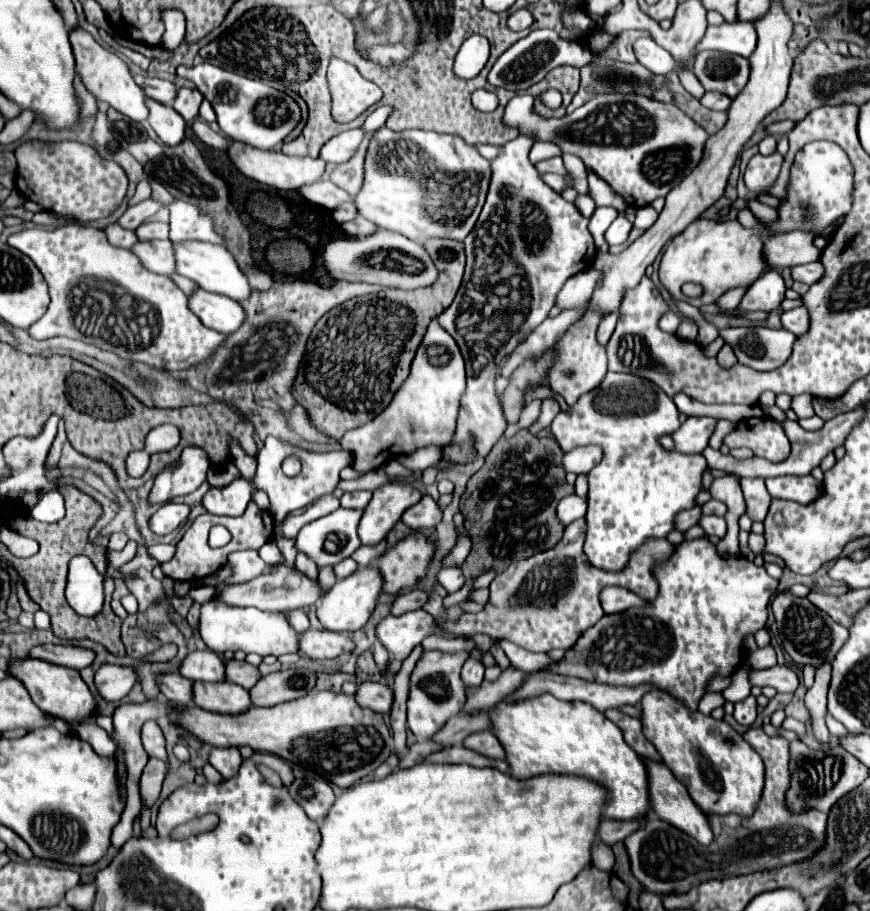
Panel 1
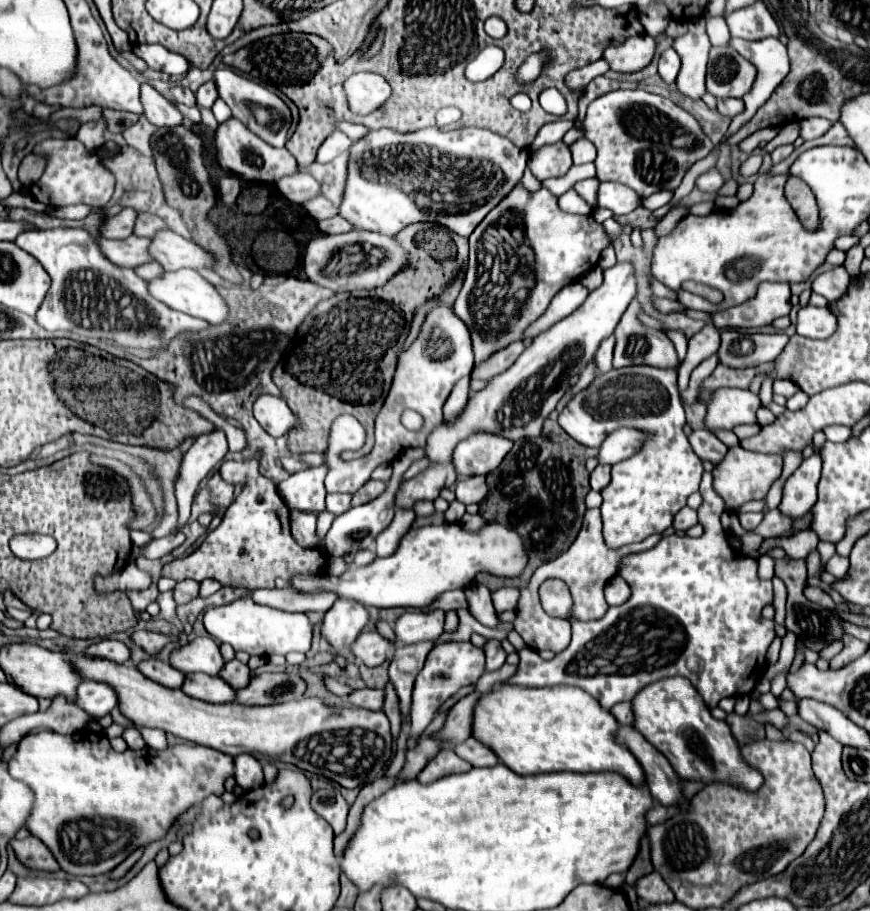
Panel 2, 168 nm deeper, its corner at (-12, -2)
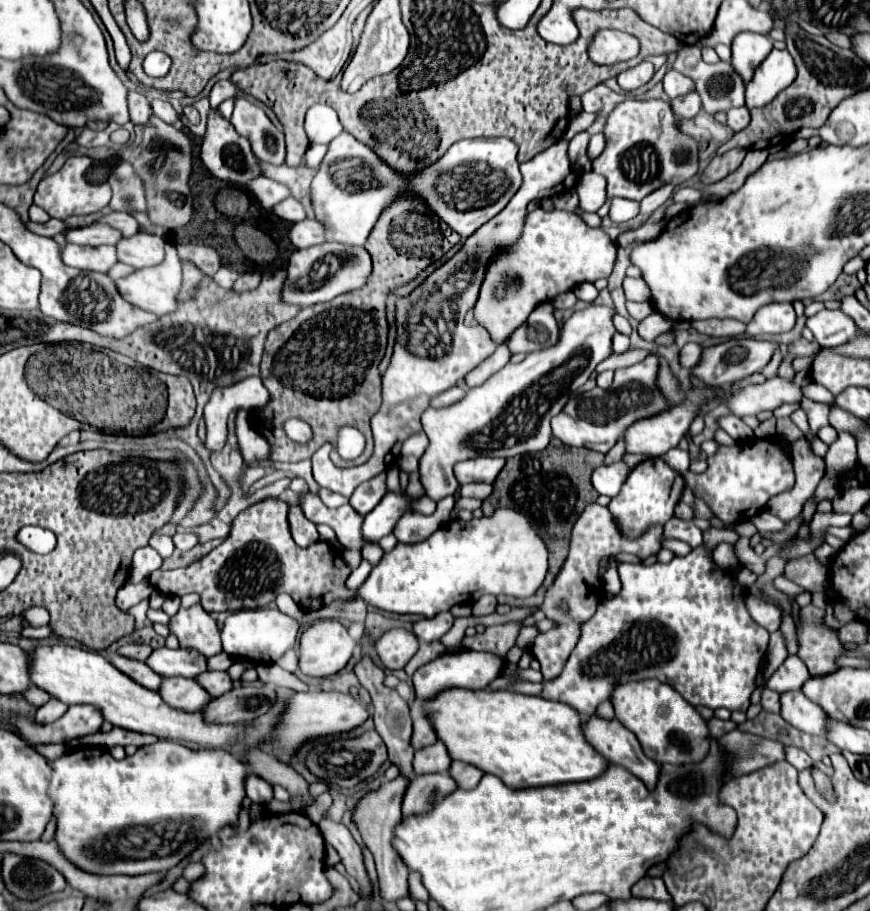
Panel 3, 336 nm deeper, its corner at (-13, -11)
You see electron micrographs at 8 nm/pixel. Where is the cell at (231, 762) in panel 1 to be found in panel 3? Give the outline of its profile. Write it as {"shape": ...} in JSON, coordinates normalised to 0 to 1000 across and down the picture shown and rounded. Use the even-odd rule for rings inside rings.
{"shape":[[[286,850],[284,852],[284,858],[282,858],[282,867],[284,867],[284,874],[295,880],[295,883],[309,883],[314,878],[314,865],[309,858]]]}

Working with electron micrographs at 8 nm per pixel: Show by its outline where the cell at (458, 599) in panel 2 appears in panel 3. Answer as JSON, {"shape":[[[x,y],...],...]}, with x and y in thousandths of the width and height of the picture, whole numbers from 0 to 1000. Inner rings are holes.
{"shape":[[[555,654],[544,663],[544,674],[555,676],[555,674],[567,674],[571,667],[571,656],[569,654]]]}

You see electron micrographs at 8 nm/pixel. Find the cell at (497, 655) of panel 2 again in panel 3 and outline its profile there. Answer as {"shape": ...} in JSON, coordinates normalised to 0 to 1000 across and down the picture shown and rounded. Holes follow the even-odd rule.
{"shape":[[[585,683],[585,685],[576,685],[576,687],[562,687],[555,696],[534,698],[532,700],[532,709],[534,711],[544,711],[544,714],[567,716],[567,718],[580,722],[583,714],[587,709],[592,709],[592,703],[594,703],[599,689],[601,689],[599,683]]]}

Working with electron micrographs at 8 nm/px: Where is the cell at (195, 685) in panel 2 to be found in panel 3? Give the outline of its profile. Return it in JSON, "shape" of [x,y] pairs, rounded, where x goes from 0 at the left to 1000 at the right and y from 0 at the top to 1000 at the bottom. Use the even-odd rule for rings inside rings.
{"shape":[[[206,742],[187,744],[183,753],[183,764],[197,777],[210,779],[210,782],[226,782],[243,766],[224,746],[208,746]]]}

